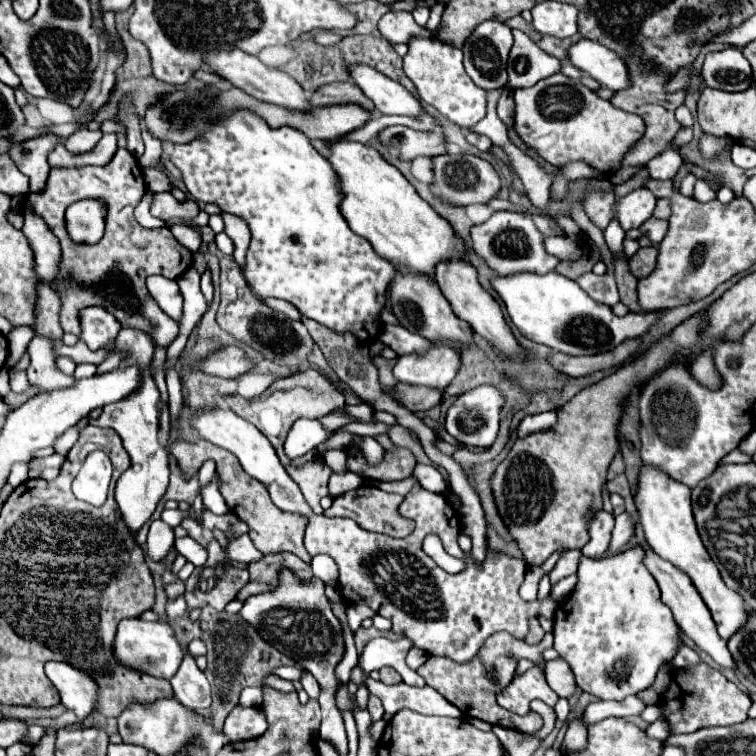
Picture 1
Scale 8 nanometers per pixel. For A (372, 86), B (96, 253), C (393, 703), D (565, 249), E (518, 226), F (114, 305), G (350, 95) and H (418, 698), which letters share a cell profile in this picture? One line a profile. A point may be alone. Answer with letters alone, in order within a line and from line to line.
A
B F
C H
D
E
G

